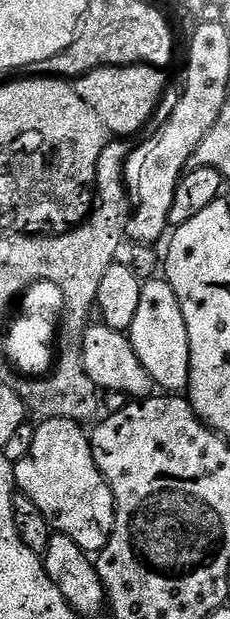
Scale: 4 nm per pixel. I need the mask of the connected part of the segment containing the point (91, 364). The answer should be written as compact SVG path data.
M104 324L96 325L88 325L81 334L83 368L91 383L100 391L112 390L115 393L109 395L108 398L104 397L101 406L107 414L116 414L121 412L121 408L127 406L129 399L142 400L152 397L156 385L155 381L149 376L149 372L145 372L141 360L137 360L137 352L133 352L130 337L126 333L115 331Z

